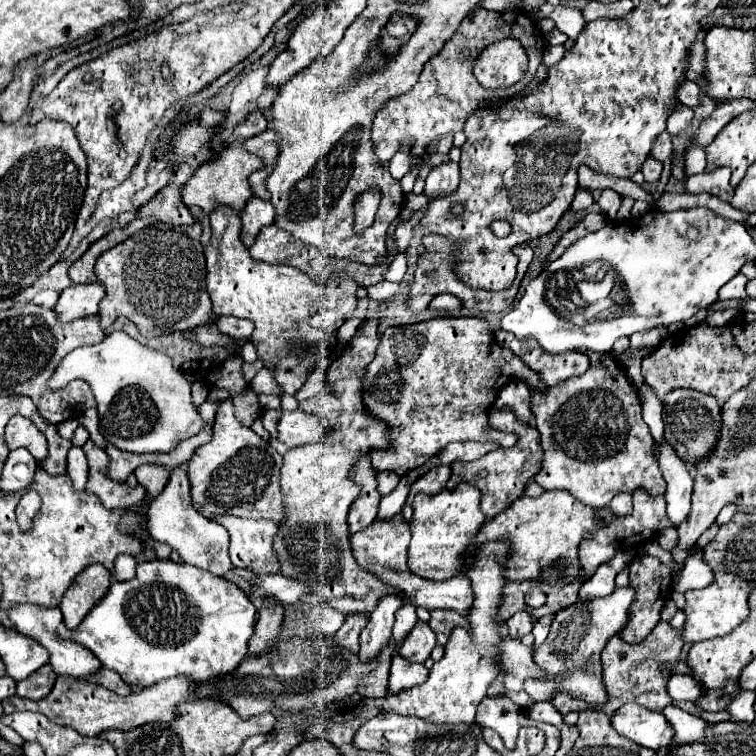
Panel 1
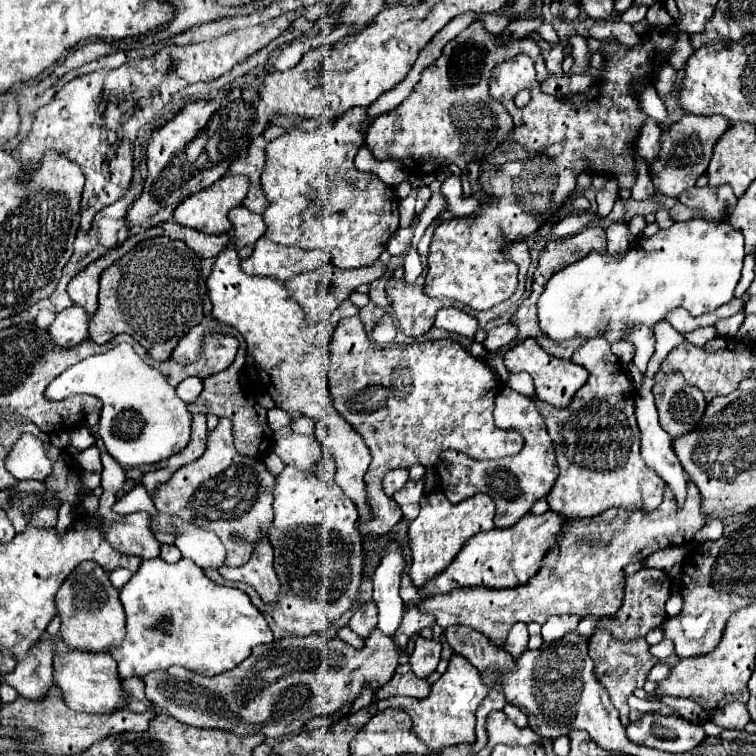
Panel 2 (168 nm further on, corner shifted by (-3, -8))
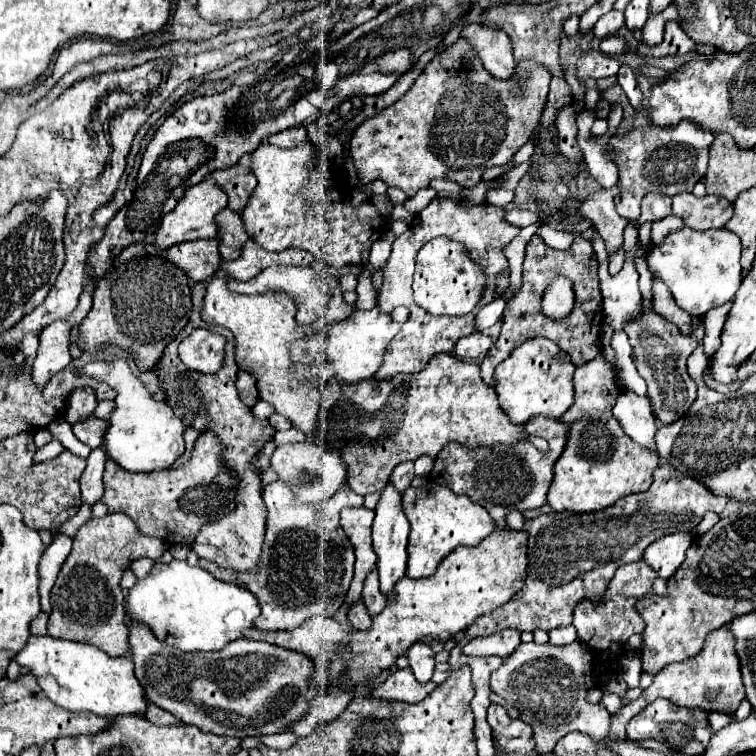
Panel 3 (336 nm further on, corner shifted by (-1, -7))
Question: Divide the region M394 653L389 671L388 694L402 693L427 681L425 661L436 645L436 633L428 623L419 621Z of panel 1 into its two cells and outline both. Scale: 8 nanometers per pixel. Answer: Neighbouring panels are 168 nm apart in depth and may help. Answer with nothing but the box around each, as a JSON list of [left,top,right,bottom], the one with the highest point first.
[[397,620,436,664],[387,655,429,694]]

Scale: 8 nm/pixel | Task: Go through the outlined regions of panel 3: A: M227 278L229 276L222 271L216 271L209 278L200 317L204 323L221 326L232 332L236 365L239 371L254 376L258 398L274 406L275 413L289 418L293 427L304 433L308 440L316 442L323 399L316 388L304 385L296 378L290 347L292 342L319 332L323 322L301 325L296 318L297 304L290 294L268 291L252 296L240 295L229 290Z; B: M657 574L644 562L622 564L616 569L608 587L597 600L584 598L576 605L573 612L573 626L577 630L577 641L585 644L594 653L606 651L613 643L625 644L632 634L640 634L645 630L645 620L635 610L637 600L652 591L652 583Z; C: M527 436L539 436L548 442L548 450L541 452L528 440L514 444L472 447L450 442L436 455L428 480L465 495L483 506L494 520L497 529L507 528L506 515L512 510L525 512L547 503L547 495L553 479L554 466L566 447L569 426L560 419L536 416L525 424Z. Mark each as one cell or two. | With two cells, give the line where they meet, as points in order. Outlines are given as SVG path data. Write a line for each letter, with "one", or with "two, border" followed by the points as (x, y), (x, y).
A: one
B: one
C: one

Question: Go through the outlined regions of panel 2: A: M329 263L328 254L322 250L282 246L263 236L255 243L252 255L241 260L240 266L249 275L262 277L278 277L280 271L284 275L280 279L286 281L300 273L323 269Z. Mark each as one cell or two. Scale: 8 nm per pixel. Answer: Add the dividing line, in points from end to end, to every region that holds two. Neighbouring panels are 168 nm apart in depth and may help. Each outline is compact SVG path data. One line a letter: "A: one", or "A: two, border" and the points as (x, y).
A: one

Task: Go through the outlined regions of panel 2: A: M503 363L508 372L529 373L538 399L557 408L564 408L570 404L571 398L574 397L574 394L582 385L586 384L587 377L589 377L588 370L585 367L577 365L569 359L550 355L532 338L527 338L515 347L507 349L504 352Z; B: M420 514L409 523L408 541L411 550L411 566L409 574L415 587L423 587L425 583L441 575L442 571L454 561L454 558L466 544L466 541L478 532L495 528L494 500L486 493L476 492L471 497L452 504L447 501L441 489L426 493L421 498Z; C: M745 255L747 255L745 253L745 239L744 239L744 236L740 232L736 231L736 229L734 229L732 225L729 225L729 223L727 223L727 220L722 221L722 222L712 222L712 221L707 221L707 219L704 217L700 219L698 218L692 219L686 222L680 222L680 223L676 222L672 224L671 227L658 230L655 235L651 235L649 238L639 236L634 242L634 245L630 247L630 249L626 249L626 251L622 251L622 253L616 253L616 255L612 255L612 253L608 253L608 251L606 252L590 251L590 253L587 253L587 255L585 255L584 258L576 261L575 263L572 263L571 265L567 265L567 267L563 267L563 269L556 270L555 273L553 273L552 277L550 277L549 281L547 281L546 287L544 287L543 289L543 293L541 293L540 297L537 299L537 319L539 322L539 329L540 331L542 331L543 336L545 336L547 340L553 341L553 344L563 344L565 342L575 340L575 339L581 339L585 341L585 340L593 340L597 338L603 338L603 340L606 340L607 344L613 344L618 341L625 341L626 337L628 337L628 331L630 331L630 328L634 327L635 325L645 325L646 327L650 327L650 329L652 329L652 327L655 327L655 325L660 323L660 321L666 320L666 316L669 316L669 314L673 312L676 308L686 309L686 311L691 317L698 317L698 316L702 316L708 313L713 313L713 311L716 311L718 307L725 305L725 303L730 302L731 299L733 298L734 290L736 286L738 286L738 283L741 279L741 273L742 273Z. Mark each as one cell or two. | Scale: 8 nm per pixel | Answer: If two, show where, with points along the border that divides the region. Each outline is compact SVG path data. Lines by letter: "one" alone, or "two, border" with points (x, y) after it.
A: one
B: one
C: one

